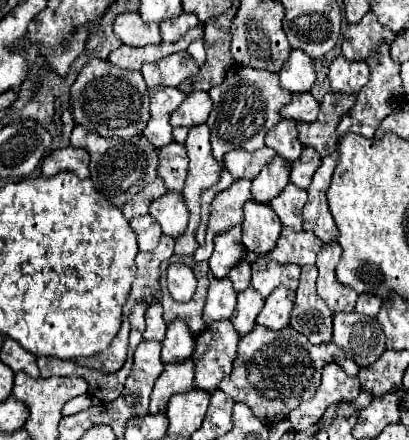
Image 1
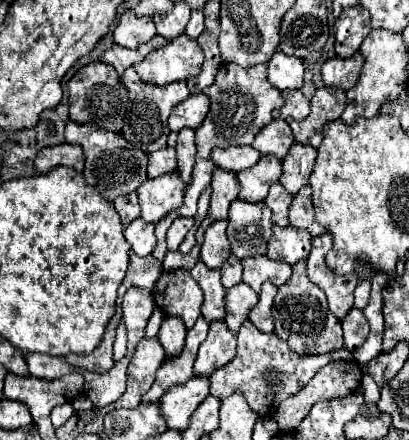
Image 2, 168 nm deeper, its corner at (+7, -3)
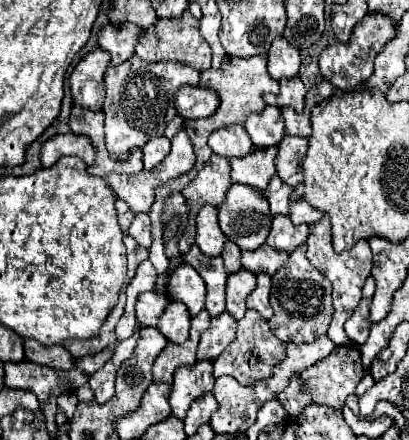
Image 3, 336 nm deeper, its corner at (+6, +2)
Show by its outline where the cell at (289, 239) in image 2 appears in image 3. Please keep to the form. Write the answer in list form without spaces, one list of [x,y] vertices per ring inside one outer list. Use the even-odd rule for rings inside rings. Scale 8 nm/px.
[[[276,215],[274,221],[272,221],[272,229],[270,229],[270,235],[268,235],[268,245],[278,249],[278,251],[294,251],[298,245],[306,243],[310,235],[310,227],[308,225],[292,225],[290,217],[288,215]]]

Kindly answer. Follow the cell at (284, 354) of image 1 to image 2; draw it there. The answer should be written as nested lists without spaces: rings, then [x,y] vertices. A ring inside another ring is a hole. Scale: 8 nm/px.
[[[245,320],[243,326],[237,332],[237,354],[231,362],[227,362],[223,368],[217,368],[209,380],[211,380],[211,394],[219,400],[231,396],[235,390],[241,390],[247,398],[253,412],[259,416],[273,416],[281,400],[287,396],[297,394],[315,374],[321,366],[335,362],[335,360],[351,360],[349,350],[329,352],[329,354],[317,354],[317,356],[297,356],[285,340],[277,338],[273,332],[265,334],[253,326],[251,320]]]

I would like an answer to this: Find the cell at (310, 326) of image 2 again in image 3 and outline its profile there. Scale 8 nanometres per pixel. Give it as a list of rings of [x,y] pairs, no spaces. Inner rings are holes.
[[[306,245],[294,249],[286,261],[286,265],[272,275],[272,291],[270,305],[274,309],[272,319],[268,321],[274,335],[286,343],[302,345],[312,343],[318,335],[326,335],[328,325],[332,321],[332,285],[330,281],[318,273],[316,267],[306,259]]]

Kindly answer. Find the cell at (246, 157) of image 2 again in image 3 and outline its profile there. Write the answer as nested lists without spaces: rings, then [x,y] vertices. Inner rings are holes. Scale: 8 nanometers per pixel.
[[[244,127],[218,129],[210,135],[208,145],[216,155],[222,155],[228,159],[242,157],[242,155],[248,155],[252,151],[252,141],[250,141]]]

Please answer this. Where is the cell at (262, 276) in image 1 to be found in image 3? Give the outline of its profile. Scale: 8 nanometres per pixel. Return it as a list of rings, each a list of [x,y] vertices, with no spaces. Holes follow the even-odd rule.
[[[262,245],[254,251],[242,251],[242,267],[246,271],[252,271],[254,275],[266,271],[268,275],[274,275],[288,259],[286,251],[276,251],[270,245]]]

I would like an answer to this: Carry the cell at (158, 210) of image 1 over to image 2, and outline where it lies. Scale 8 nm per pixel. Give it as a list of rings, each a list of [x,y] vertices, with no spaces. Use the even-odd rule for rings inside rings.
[[[169,172],[159,178],[147,178],[135,192],[139,196],[141,218],[145,222],[159,222],[167,212],[183,204],[185,182],[179,172]]]

